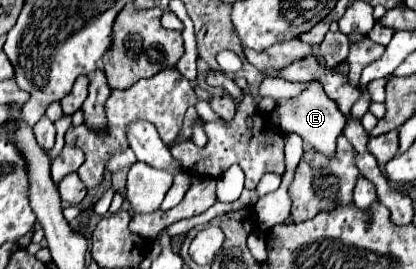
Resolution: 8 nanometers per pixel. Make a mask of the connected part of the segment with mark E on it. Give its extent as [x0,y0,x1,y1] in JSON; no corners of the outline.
[278,84,346,156]

